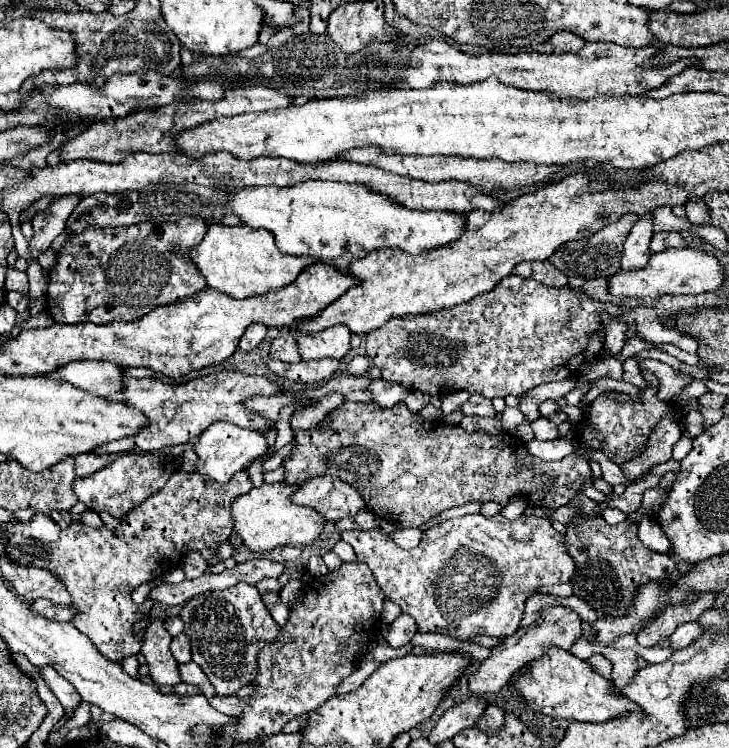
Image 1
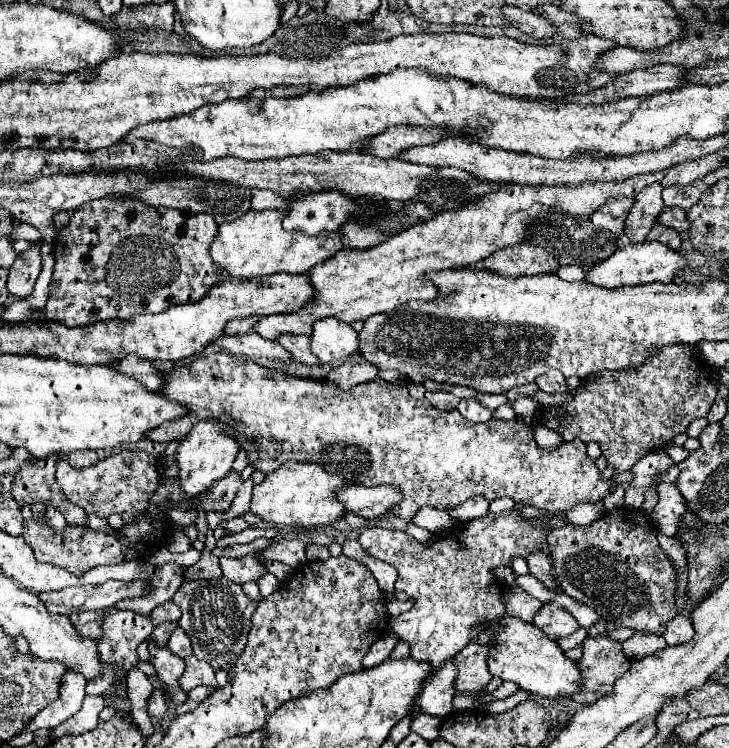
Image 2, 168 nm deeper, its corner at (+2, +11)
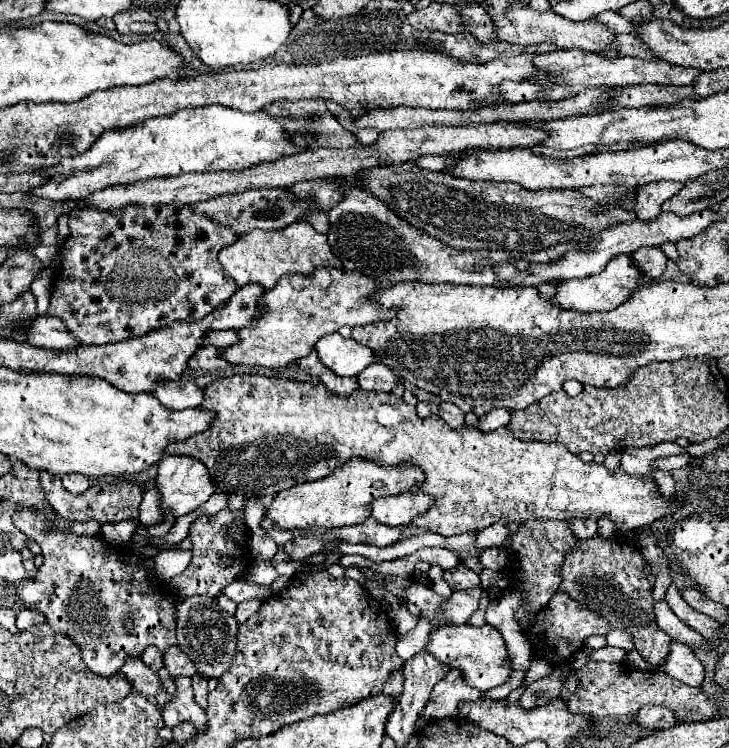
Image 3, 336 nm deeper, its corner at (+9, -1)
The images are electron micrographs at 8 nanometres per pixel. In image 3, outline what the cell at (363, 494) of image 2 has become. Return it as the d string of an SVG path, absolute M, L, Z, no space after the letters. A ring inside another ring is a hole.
M396 494L388 498L378 498L370 504L370 518L388 526L406 526L414 516L426 512L434 498L430 494Z

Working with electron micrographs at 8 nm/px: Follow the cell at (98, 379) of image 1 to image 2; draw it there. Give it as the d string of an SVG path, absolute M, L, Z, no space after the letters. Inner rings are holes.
M125 356L123 362L113 364L117 372L123 372L135 380L141 380L151 392L163 390L163 372L153 366L151 360L143 360L139 356Z

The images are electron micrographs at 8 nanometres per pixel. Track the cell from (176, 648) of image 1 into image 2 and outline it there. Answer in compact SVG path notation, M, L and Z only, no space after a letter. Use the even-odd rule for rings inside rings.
M177 626L177 628L173 630L173 634L171 634L169 642L167 642L167 648L169 648L173 654L177 654L179 658L187 658L187 656L193 654L193 652L191 652L191 642L189 642L189 638L187 638L187 634L183 632L181 626Z

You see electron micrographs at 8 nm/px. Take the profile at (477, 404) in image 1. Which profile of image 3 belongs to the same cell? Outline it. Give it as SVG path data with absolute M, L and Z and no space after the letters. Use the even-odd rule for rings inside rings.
M418 402L416 410L418 410L420 418L430 418L430 416L438 414L438 404L434 404L434 402Z

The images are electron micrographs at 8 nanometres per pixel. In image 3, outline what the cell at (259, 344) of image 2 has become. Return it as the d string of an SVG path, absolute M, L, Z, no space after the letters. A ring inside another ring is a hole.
M202 346L202 348L198 348L198 350L194 352L194 356L190 358L188 366L194 368L194 370L224 370L224 368L230 368L232 364L228 364L228 362L220 356L218 348Z

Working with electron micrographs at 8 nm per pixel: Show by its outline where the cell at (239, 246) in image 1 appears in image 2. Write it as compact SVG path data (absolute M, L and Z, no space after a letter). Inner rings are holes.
M251 210L239 220L219 226L219 234L211 246L211 256L215 264L229 270L235 278L263 278L277 272L305 274L313 266L329 260L335 252L343 250L341 234L321 232L319 236L307 236L303 232L283 228L283 210Z

